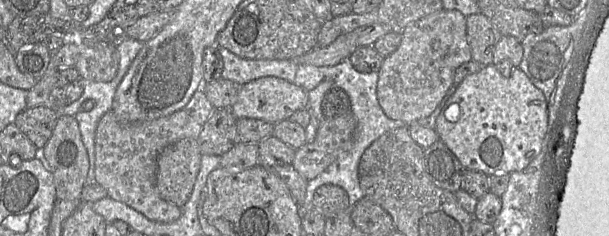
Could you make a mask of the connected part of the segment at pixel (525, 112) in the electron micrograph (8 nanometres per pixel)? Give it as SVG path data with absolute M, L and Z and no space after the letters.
M495 64L483 66L475 74L465 77L456 86L438 118L435 130L439 140L456 155L467 171L491 175L506 175L521 171L539 154L548 125L547 103L541 90L516 67L510 77L503 77Z

